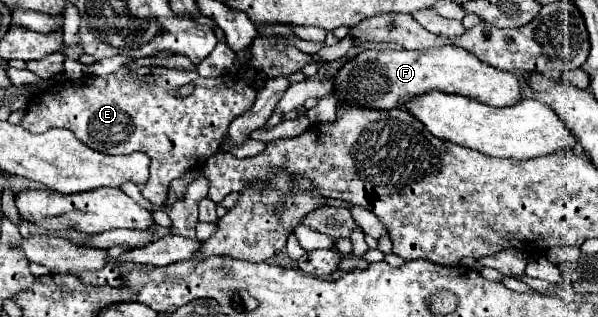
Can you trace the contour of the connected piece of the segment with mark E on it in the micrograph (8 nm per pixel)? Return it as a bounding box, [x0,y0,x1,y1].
[20,67,256,207]

